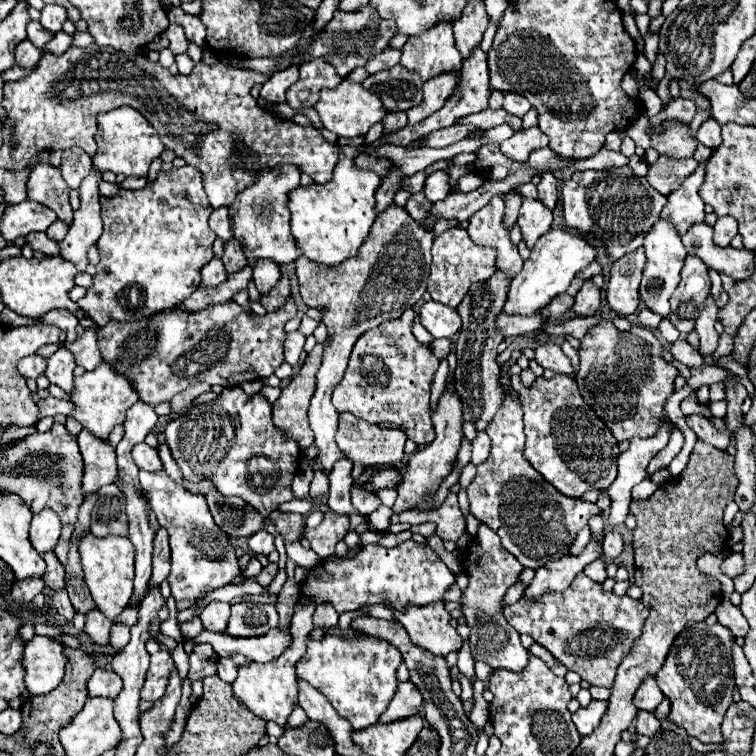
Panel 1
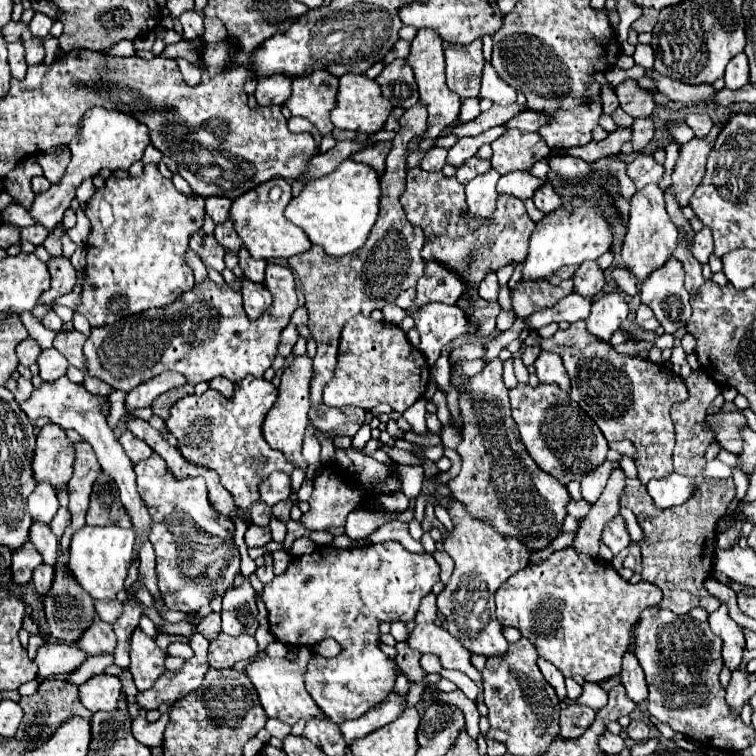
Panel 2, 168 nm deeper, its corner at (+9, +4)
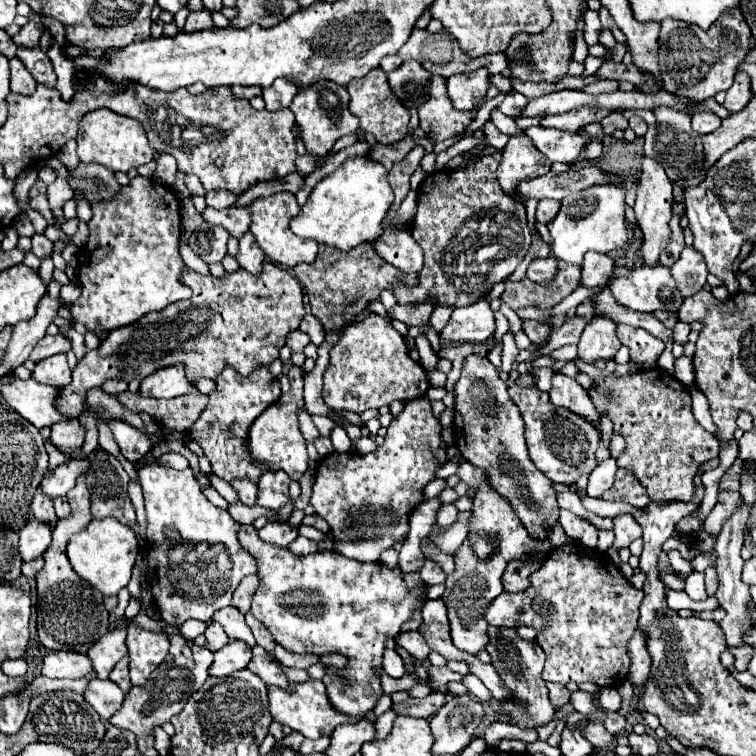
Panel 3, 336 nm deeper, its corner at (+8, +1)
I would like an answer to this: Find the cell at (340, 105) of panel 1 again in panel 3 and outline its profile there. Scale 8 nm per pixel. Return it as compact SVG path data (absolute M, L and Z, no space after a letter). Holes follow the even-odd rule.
M378 67L374 71L370 71L370 75L366 75L362 81L352 81L348 87L350 93L350 113L356 115L362 123L362 131L372 133L378 143L390 145L396 143L400 139L406 137L406 129L408 129L408 119L410 119L410 111L400 103L400 99L390 91L388 81L386 81L386 73Z

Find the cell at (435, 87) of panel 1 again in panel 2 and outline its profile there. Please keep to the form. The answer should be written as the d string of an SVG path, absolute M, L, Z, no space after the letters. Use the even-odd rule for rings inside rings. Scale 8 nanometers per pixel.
M415 104L405 110L399 120L401 128L393 138L391 152L387 156L387 170L381 176L381 210L373 232L369 232L369 240L363 248L359 248L353 256L345 256L341 260L327 258L321 248L309 248L303 254L295 254L289 258L289 268L297 274L301 282L301 290L305 296L305 308L309 310L309 330L317 342L317 354L313 358L313 378L311 378L311 404L321 404L321 392L325 384L331 380L335 364L337 364L337 348L341 340L341 328L349 318L357 314L371 314L375 308L383 308L385 304L393 304L397 296L417 286L417 280L423 274L425 262L421 260L421 248L425 244L425 234L419 226L413 226L401 208L399 196L405 190L405 164L407 164L407 142L413 136L421 136L427 128L427 112L425 104Z

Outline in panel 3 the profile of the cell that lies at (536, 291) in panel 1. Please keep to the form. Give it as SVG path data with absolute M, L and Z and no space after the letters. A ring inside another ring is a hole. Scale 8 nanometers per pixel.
M614 185L588 187L586 191L582 191L580 197L576 197L576 199L564 199L562 201L562 209L556 215L556 219L552 223L548 223L550 235L554 239L554 243L552 243L552 255L556 259L560 259L560 261L566 261L566 263L582 263L582 257L588 251L610 253L610 251L620 249L628 241L628 227L626 227L624 209L626 209L626 193L620 187L614 187Z

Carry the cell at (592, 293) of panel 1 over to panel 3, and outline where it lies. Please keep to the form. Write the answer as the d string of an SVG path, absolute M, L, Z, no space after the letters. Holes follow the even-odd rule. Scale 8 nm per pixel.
M586 253L582 261L582 285L584 287L600 287L608 285L614 271L614 259L602 253Z

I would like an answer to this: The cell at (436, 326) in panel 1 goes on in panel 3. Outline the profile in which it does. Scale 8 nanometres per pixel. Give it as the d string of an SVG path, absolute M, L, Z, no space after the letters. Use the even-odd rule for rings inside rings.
M478 301L468 307L456 307L446 327L440 331L444 341L478 341L486 343L496 331L494 311L488 301Z

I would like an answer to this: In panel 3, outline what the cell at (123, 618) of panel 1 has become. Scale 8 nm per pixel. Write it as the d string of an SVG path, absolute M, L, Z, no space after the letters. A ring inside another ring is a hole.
M230 641L220 651L214 653L214 661L208 673L212 677L226 677L226 675L232 675L234 671L244 669L250 663L250 659L252 659L252 651L246 643Z

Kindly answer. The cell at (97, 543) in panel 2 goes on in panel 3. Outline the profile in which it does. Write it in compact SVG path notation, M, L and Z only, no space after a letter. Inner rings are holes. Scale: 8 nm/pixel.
M92 519L84 531L70 537L66 555L72 569L92 587L96 587L102 595L116 595L132 577L132 567L138 557L138 541L130 527L116 519Z

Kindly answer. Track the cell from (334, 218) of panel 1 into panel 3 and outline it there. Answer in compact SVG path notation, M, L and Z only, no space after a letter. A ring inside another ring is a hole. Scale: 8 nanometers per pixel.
M348 157L332 175L324 177L312 189L306 205L290 223L292 231L300 237L316 239L318 243L326 243L340 251L350 251L360 243L378 239L382 235L384 217L394 201L386 175L388 171L370 157Z

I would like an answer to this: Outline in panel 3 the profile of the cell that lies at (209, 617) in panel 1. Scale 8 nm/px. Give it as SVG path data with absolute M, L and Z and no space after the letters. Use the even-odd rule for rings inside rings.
M212 621L208 625L208 629L206 629L204 635L206 635L206 649L210 649L212 653L218 651L218 649L222 649L228 643L228 635L222 631L222 625L216 623L216 621Z

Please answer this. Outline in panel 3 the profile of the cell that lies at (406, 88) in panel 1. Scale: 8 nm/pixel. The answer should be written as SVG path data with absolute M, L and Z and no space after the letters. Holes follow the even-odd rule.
M404 61L398 69L388 73L388 83L404 107L418 109L430 95L430 77L420 61Z

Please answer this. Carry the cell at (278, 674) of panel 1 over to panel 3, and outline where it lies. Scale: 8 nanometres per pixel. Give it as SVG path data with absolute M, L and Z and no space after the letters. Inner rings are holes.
M308 681L308 683L300 683L294 685L294 691L288 693L284 689L278 687L268 687L268 697L270 697L270 713L276 721L280 721L282 725L288 725L290 729L302 733L308 739L318 739L322 735L330 737L332 731L342 725L342 723L356 723L354 717L350 715L342 715L338 711L334 711L334 707L330 707L330 699L326 699L326 687L322 681Z

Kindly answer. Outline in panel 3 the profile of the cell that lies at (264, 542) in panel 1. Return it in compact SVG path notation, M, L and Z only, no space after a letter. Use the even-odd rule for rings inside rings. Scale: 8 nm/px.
M268 523L258 531L260 539L276 547L288 547L298 537L298 527L290 523Z

